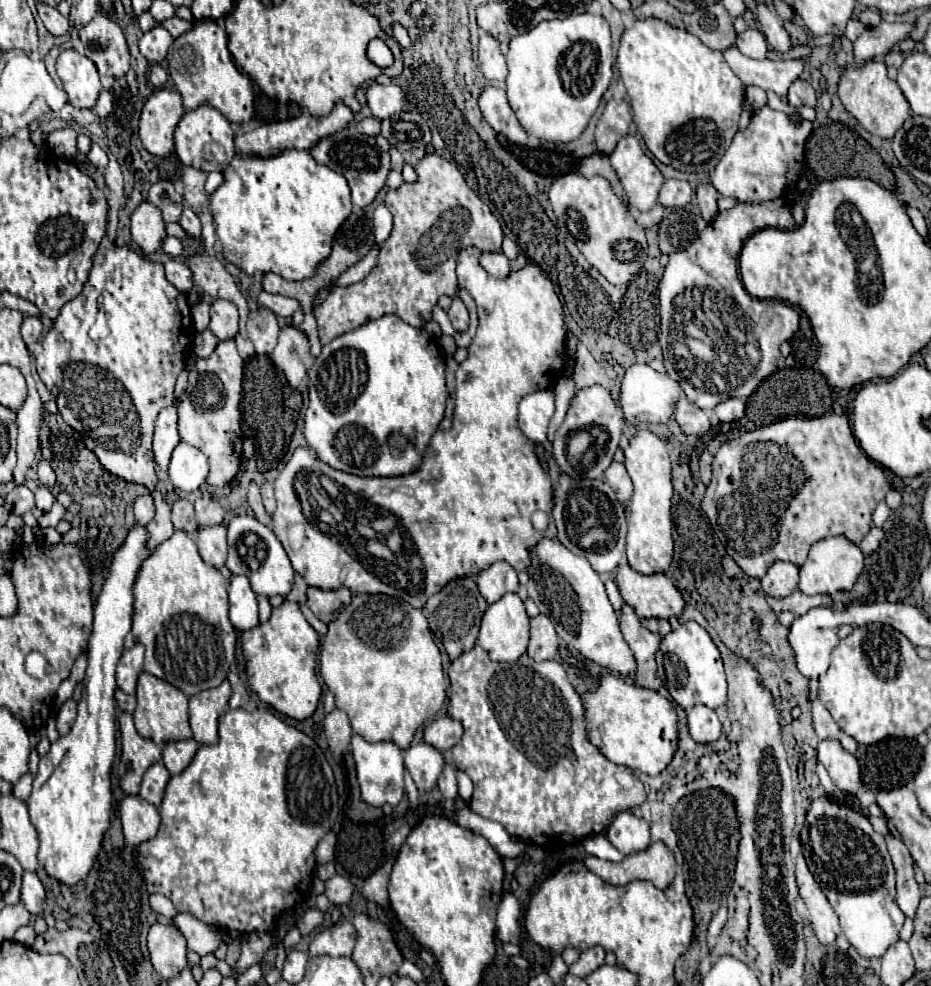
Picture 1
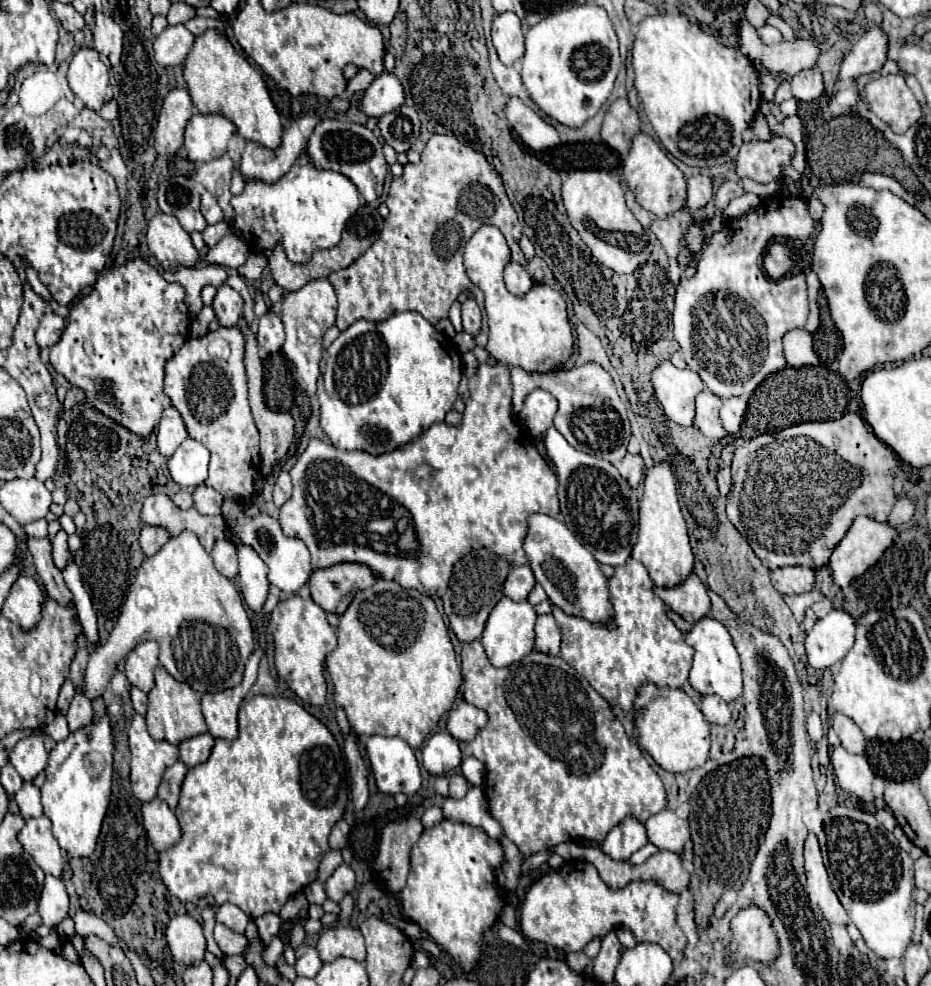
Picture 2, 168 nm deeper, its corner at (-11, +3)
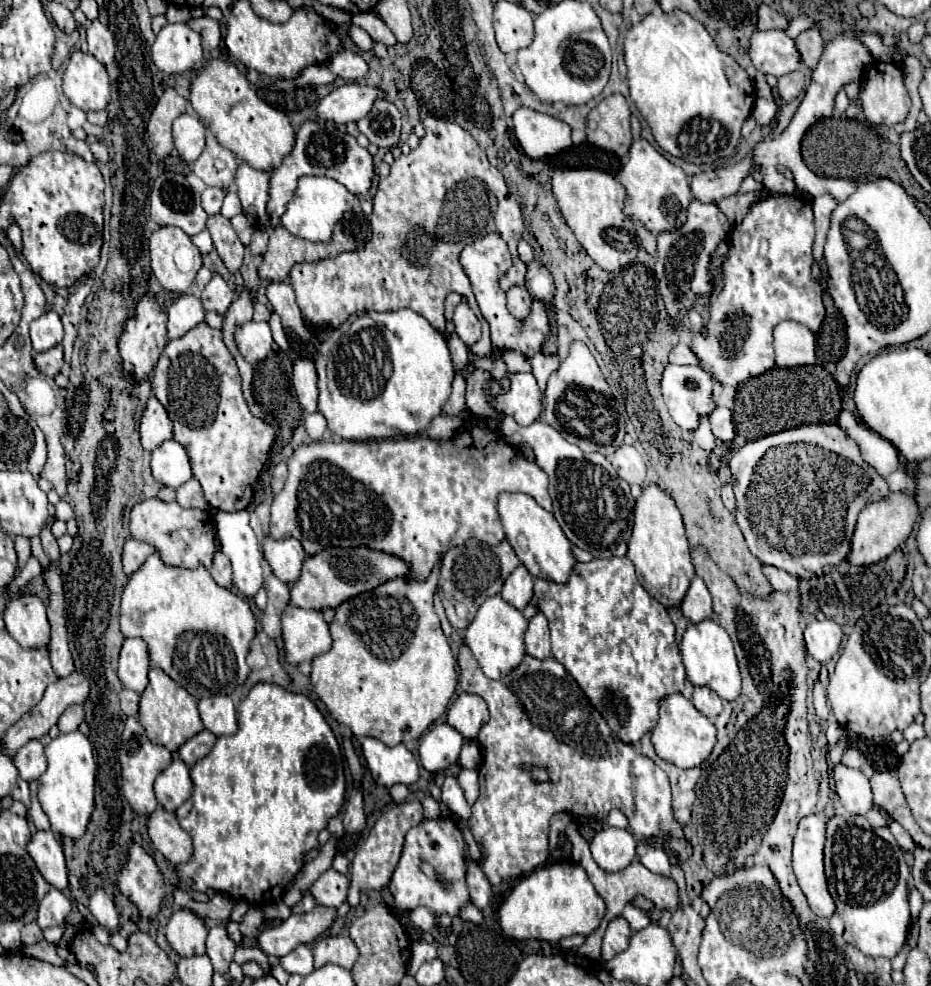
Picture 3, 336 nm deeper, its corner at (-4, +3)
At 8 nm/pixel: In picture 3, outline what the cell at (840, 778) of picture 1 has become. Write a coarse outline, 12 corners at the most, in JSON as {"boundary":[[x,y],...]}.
{"boundary":[[838,763],[834,787],[850,815],[872,809],[870,781]]}

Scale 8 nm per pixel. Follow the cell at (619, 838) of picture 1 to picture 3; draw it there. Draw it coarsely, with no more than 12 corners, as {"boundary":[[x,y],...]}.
{"boundary":[[602,829],[590,841],[592,859],[616,873],[636,859],[628,829]]}

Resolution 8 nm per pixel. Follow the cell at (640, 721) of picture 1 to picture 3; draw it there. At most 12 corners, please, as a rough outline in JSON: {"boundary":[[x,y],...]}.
{"boundary":[[674,693],[660,705],[652,743],[662,759],[698,767],[716,725]]}

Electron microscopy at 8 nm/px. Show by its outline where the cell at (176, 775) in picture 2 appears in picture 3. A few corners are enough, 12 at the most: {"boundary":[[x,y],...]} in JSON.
{"boundary":[[174,761],[154,783],[156,799],[176,811],[192,795],[190,767]]}

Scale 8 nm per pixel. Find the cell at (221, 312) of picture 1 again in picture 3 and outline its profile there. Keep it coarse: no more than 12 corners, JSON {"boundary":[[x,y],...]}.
{"boundary":[[214,273],[202,291],[206,311],[224,315],[234,291]]}

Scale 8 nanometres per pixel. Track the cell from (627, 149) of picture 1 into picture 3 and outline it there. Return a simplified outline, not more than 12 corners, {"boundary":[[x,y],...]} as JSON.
{"boundary":[[646,139],[616,177],[624,215],[656,235],[684,225],[688,175]]}

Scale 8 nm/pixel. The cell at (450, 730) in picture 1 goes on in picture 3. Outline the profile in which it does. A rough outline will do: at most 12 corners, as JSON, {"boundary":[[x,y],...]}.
{"boundary":[[460,693],[448,709],[448,723],[476,739],[488,721],[480,695]]}

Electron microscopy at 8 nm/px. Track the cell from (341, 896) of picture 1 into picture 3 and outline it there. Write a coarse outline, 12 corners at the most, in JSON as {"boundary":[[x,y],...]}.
{"boundary":[[324,871],[310,887],[320,905],[338,907],[348,895],[348,877]]}

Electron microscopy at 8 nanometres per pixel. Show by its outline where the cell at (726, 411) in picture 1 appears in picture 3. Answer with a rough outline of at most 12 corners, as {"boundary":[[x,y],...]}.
{"boundary":[[718,407],[710,415],[712,433],[720,441],[734,439],[730,409]]}

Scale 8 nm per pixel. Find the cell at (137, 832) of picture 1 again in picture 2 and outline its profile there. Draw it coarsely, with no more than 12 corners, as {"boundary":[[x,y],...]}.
{"boundary":[[159,797],[143,803],[143,827],[157,851],[181,837],[175,813]]}

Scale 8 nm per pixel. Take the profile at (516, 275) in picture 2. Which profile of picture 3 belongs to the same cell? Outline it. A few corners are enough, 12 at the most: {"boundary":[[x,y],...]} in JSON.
{"boundary":[[524,287],[508,293],[508,311],[524,321],[532,297]]}

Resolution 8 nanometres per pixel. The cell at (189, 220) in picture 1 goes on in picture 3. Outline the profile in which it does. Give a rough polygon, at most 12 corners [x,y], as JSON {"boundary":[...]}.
{"boundary":[[220,187],[202,191],[202,207],[208,215],[220,213],[226,191]]}

